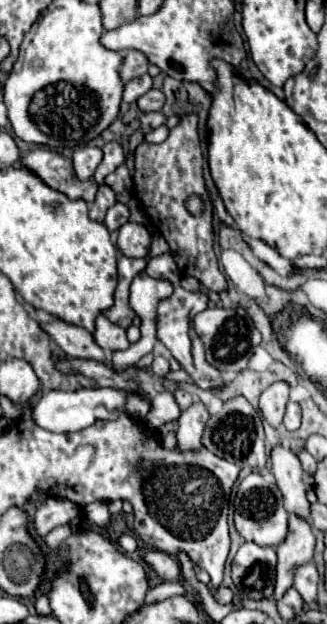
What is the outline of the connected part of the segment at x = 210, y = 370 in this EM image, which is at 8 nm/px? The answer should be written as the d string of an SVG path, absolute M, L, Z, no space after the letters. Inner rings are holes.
M176 287L172 297L170 299L164 299L160 305L158 305L158 339L168 347L168 351L178 359L178 363L182 365L182 369L186 369L192 379L196 381L198 387L202 389L210 389L210 387L220 387L224 381L220 379L220 373L214 369L205 359L206 353L200 337L192 327L192 317L200 311L204 311L208 307L208 297L206 295L198 295L198 293L190 293L182 287ZM204 375L210 375L210 377L216 377L216 381L198 381L200 377Z

